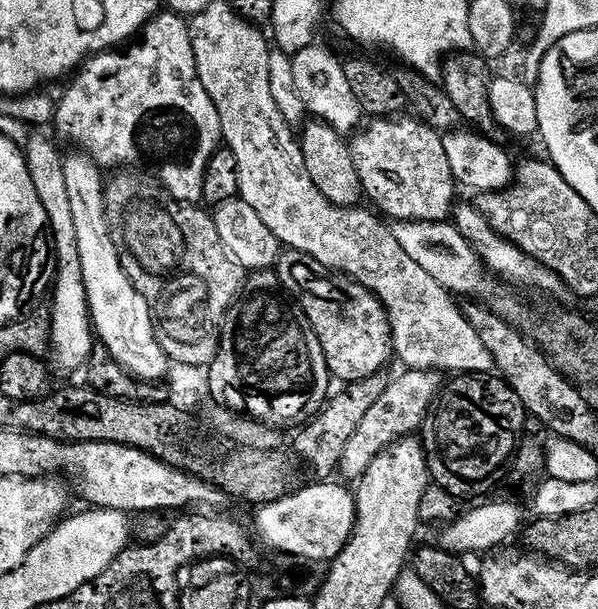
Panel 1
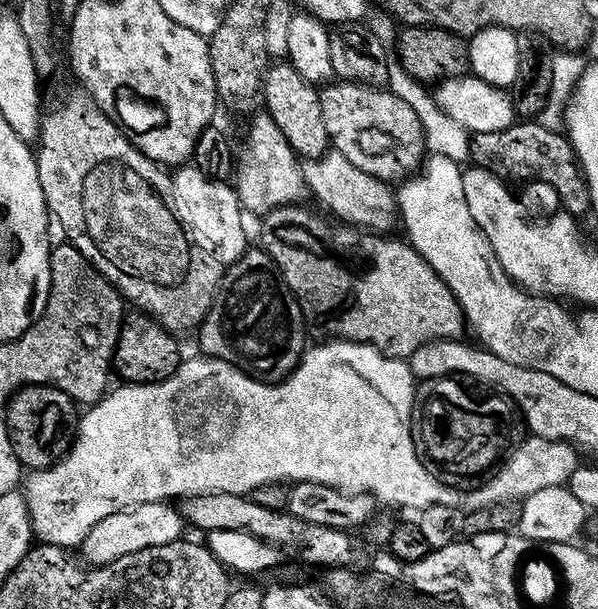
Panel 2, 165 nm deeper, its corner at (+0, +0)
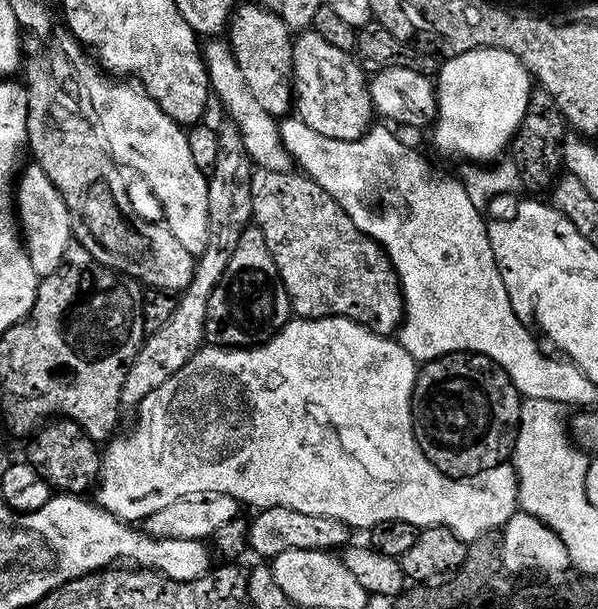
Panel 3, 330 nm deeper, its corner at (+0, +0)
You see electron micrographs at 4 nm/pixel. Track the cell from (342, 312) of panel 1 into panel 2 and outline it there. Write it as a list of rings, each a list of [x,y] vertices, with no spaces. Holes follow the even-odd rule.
[[[287,204],[269,212],[267,216],[263,217],[261,223],[264,225],[260,228],[261,241],[259,240],[259,243],[264,251],[268,253],[268,257],[278,266],[286,286],[295,294],[309,329],[317,328],[324,335],[321,337],[324,338],[353,340],[359,344],[373,344],[382,354],[403,361],[411,358],[414,350],[418,350],[423,344],[430,344],[434,340],[454,340],[461,335],[459,332],[466,328],[466,319],[463,309],[460,308],[460,303],[456,301],[455,294],[450,290],[450,286],[446,286],[446,282],[442,282],[439,274],[422,258],[422,254],[418,254],[418,250],[412,248],[407,239],[391,240],[393,238],[391,235],[377,234],[361,227],[349,226],[343,222],[337,222],[327,215],[324,215],[325,217],[319,216],[318,213],[311,212],[310,209],[304,207],[300,204]]]

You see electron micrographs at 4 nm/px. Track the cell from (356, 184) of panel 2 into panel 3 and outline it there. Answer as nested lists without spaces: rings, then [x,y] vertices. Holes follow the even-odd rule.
[[[212,38],[203,45],[202,55],[204,65],[208,71],[208,83],[211,91],[224,103],[229,112],[231,123],[242,134],[243,145],[251,158],[253,165],[262,169],[289,171],[293,167],[293,160],[281,140],[277,117],[271,116],[262,105],[250,94],[250,86],[246,86],[246,78],[242,70],[238,70],[238,62],[232,53],[232,46],[224,38]]]

